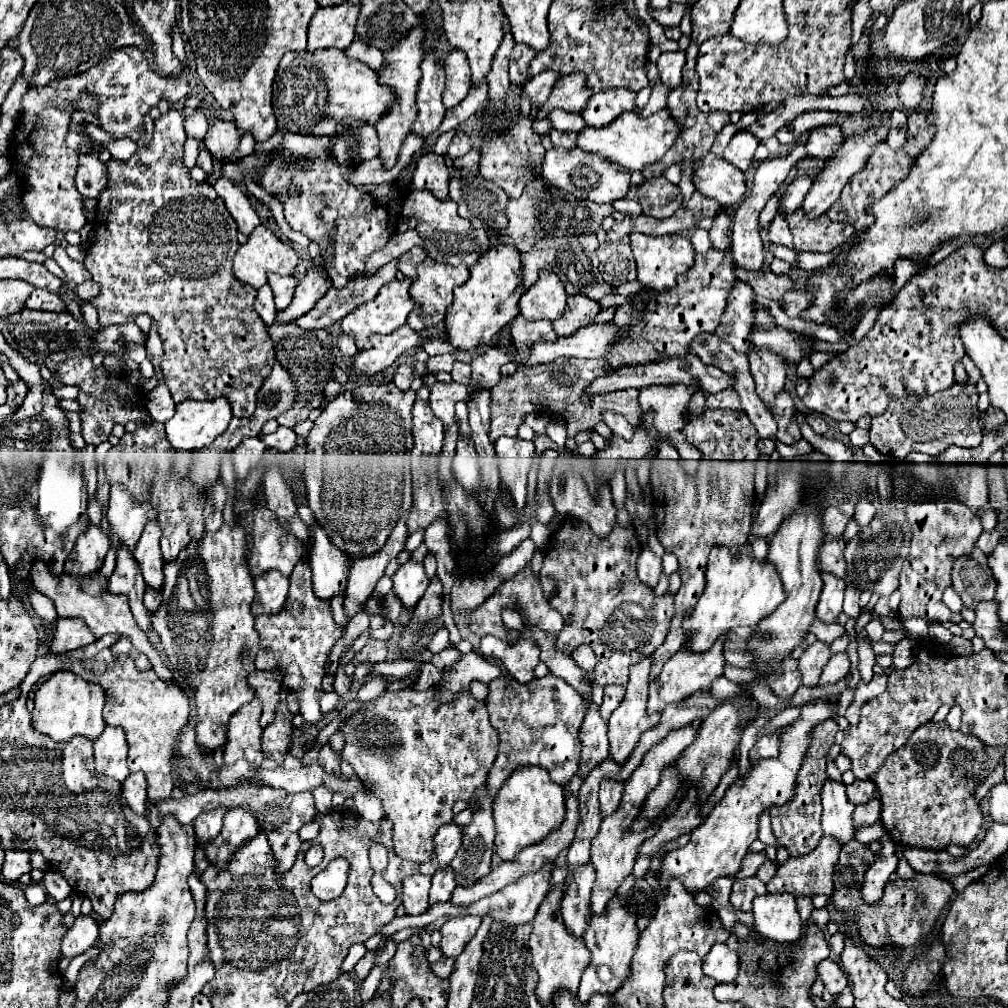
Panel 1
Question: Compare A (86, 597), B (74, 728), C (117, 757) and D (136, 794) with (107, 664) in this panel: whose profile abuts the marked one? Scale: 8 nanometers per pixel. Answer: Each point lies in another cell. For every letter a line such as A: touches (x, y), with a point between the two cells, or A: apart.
A: touches (162, 678)
B: touches (98, 685)
C: touches (126, 742)
D: touches (145, 780)

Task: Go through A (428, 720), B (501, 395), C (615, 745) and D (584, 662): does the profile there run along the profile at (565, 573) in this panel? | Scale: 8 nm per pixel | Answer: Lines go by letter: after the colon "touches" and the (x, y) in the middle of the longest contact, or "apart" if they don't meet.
A: apart
B: apart
C: touches (634, 664)
D: touches (592, 651)

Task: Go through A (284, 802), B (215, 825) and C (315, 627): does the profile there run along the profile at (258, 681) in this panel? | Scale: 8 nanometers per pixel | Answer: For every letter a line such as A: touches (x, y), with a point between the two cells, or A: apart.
A: apart
B: apart
C: touches (267, 669)

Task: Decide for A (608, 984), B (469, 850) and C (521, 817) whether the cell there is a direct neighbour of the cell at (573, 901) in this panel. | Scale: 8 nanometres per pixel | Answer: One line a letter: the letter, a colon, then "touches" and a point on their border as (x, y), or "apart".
A: touches (587, 926)
B: apart
C: apart

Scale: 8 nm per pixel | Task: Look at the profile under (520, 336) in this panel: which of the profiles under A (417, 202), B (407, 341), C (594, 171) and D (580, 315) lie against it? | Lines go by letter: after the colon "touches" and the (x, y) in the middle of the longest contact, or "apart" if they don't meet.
A: apart
B: apart
C: apart
D: touches (554, 330)

